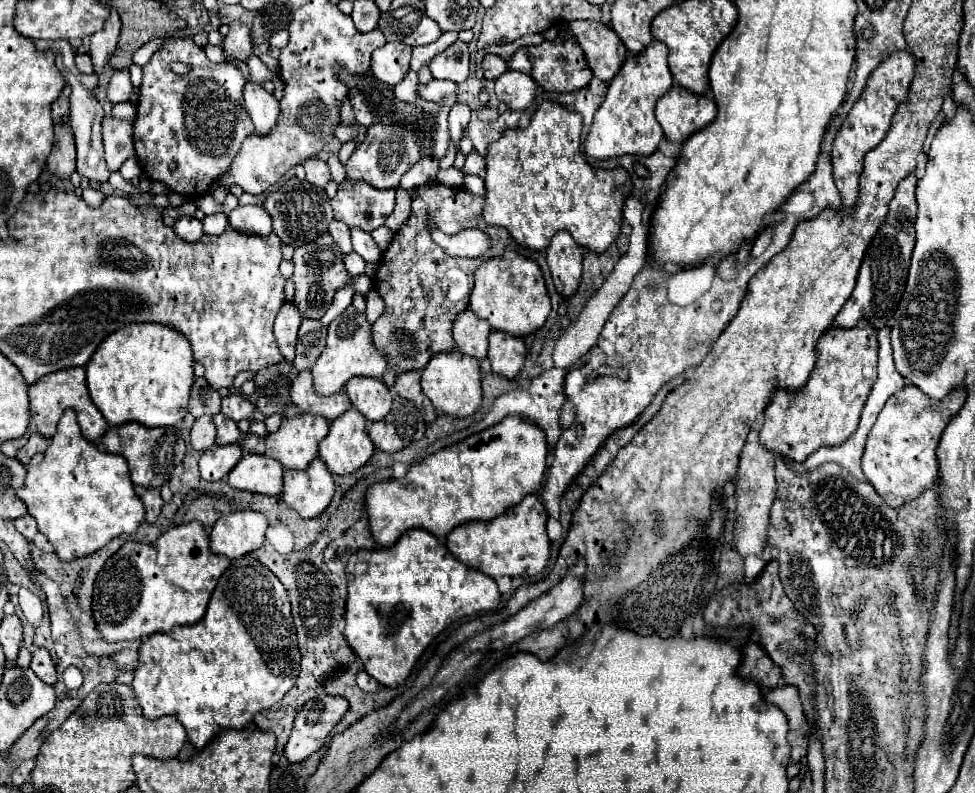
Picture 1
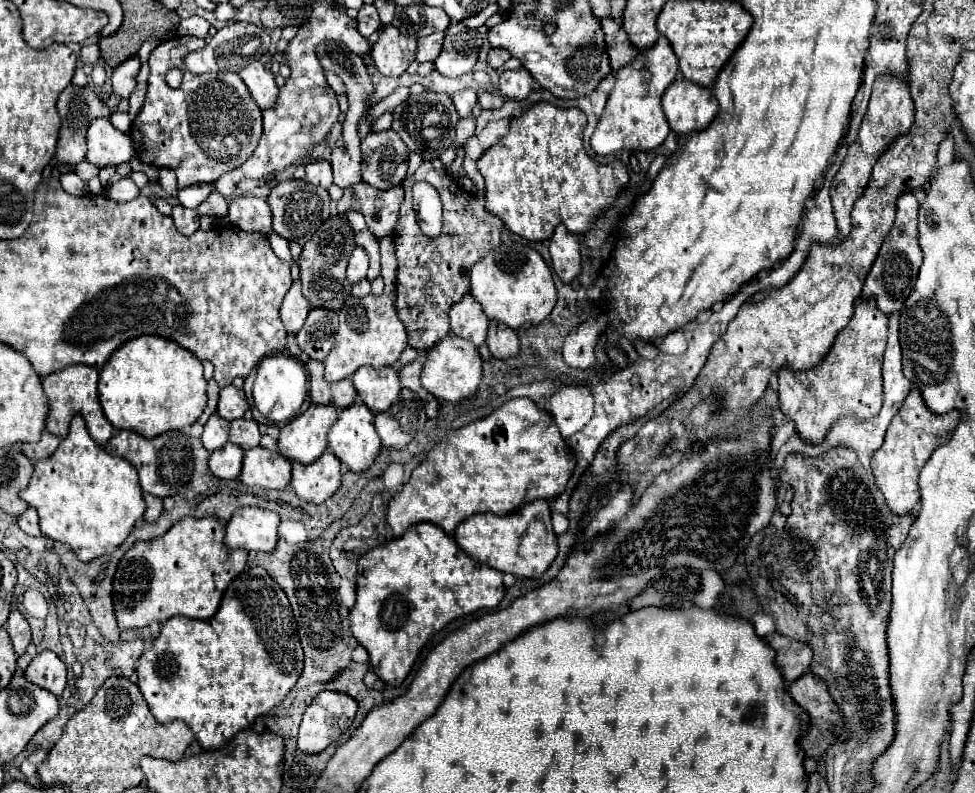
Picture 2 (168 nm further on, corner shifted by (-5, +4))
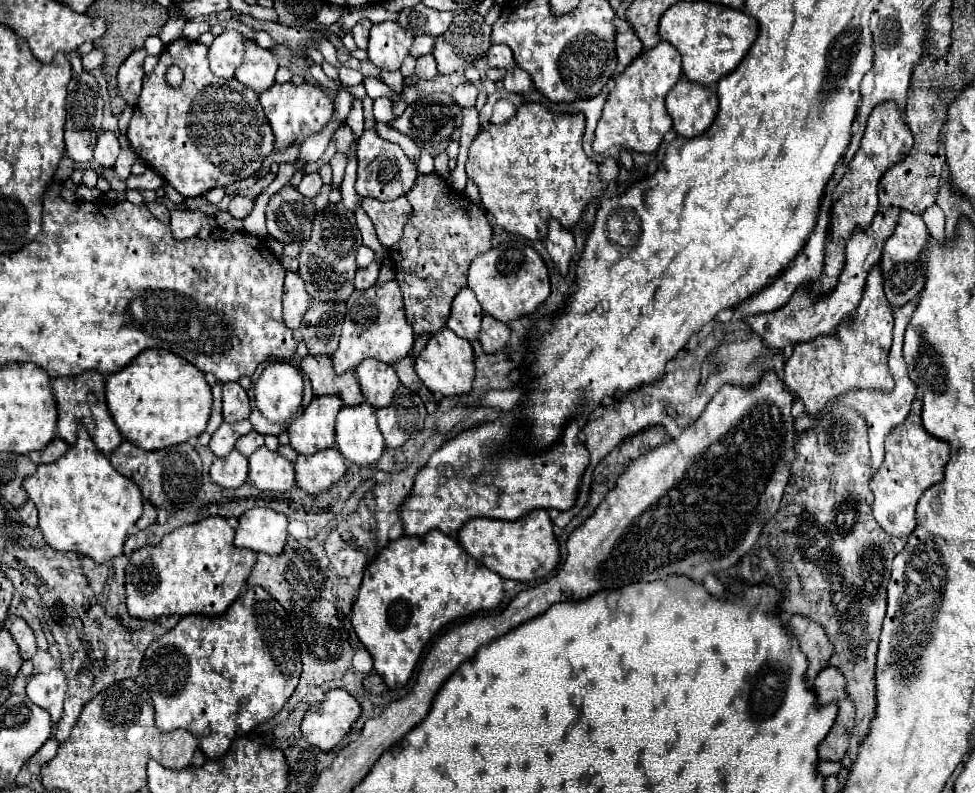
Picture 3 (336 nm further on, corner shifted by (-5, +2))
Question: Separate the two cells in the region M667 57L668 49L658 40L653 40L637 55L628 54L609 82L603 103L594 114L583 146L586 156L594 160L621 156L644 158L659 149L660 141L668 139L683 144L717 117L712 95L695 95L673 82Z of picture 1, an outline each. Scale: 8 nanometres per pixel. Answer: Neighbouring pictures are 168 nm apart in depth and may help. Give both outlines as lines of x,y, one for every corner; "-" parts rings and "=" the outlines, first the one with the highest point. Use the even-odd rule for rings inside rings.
653,40
637,55
628,54
618,73
609,82
603,103
594,114
583,146
586,156
594,160
621,156
644,158
659,149
665,135
656,120
655,105
674,84
667,57
668,49
658,40
=
674,83
658,99
655,116
662,126
665,139
683,144
717,117
717,106
712,95
695,95

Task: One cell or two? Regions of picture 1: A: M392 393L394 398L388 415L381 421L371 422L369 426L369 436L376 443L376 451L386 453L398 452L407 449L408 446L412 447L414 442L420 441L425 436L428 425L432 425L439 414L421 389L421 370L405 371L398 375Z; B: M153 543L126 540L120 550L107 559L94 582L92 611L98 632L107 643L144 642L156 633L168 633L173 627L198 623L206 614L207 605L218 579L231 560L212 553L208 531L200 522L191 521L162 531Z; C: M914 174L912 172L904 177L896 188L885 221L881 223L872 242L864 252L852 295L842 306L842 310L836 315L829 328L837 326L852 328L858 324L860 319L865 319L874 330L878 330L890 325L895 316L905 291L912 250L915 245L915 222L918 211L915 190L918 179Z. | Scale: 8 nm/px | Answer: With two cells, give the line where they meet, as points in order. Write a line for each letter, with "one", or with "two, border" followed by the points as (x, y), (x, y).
A: two, border (394, 395), (403, 396), (411, 400), (421, 412), (423, 421), (427, 425)
B: one
C: one

